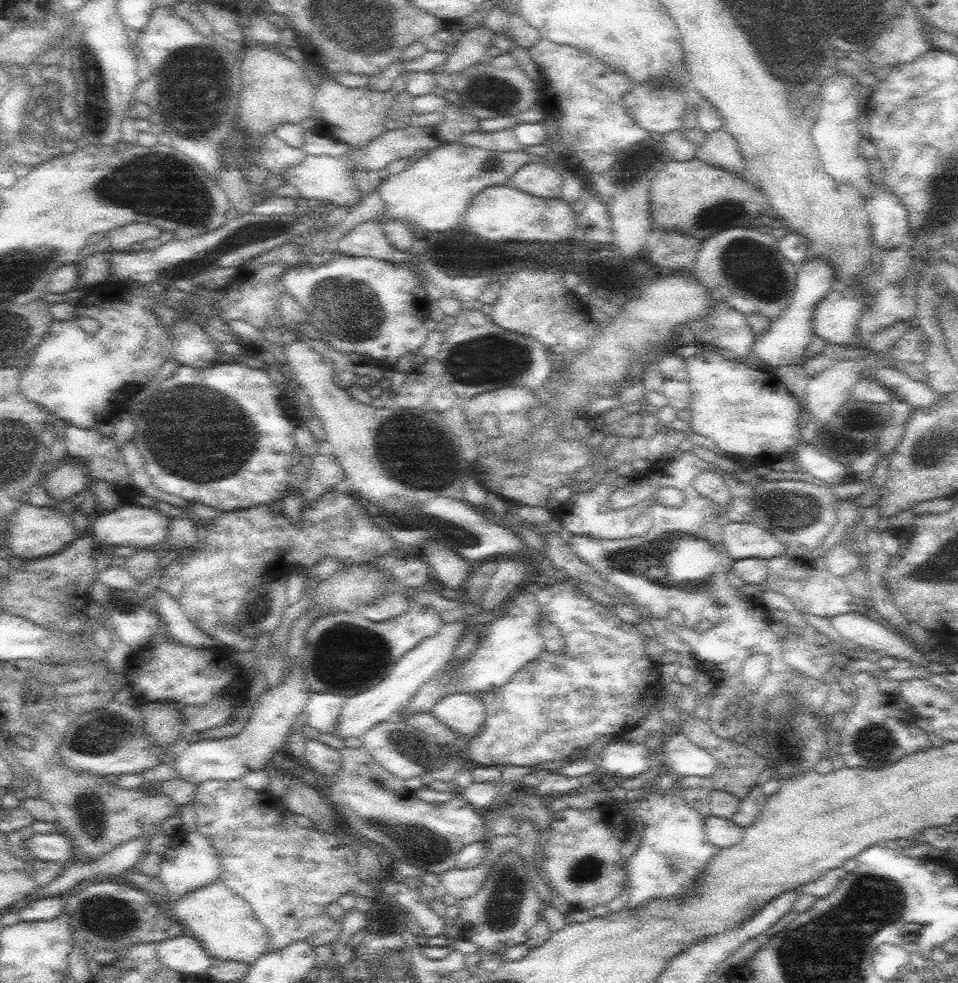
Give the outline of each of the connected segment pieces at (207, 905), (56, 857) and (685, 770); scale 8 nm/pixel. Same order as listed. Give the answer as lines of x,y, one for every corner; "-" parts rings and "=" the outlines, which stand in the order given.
220,880
198,890
170,905
173,918
186,932
192,934
217,962
235,961
254,965
268,950
268,930
258,920
250,904
227,888
=
56,831
53,833
35,833
25,844
34,859
57,862
70,863
77,853
74,843
69,841
68,836
64,832
=
674,730
676,736
666,740
660,758
661,767
684,776
707,777
717,770
717,760
707,750
700,748
684,733

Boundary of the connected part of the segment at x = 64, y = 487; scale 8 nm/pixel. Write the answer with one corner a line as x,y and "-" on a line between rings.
69,458
68,463
48,468
45,490
54,498
55,506
59,506
63,500
71,499
91,485
89,474
90,470
84,465
82,459

